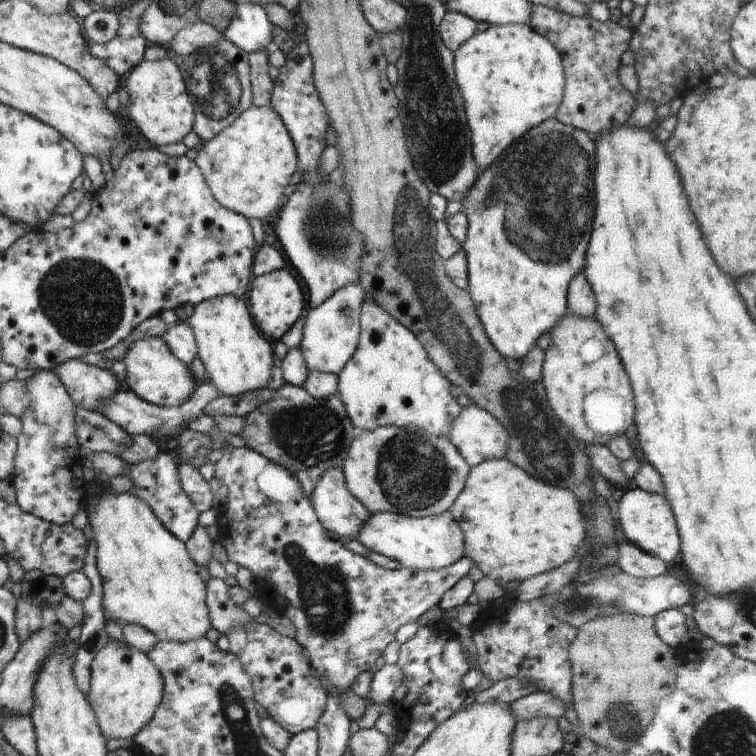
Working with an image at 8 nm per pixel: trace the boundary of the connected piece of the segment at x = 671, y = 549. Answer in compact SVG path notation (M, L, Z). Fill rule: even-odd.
M638 487L635 490L629 488L618 496L617 524L622 528L628 542L637 545L648 554L661 558L665 563L679 559L681 540L668 499L664 495L646 492Z

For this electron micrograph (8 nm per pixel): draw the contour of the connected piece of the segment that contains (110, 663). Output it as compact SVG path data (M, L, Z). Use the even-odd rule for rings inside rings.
M107 638L91 662L91 685L87 694L106 738L132 738L140 732L154 716L163 692L162 675L147 653L123 641Z

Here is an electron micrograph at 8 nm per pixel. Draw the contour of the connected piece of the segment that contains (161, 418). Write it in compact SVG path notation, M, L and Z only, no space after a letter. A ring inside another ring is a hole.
M202 382L196 387L193 395L180 406L163 407L158 406L145 400L142 400L134 391L125 387L118 391L100 410L108 420L118 423L118 426L126 431L128 435L146 434L152 437L152 434L162 434L163 436L174 436L180 434L190 421L201 415L202 409L213 400L213 398L222 395L217 391L215 386L208 382Z

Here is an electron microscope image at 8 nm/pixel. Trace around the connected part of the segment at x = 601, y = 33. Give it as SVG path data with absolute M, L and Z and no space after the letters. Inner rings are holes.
M532 5L529 26L556 47L565 68L563 101L554 117L594 137L624 125L637 104L636 96L618 78L621 56L629 49L632 30L610 20L601 23L590 16L573 17L544 5Z

